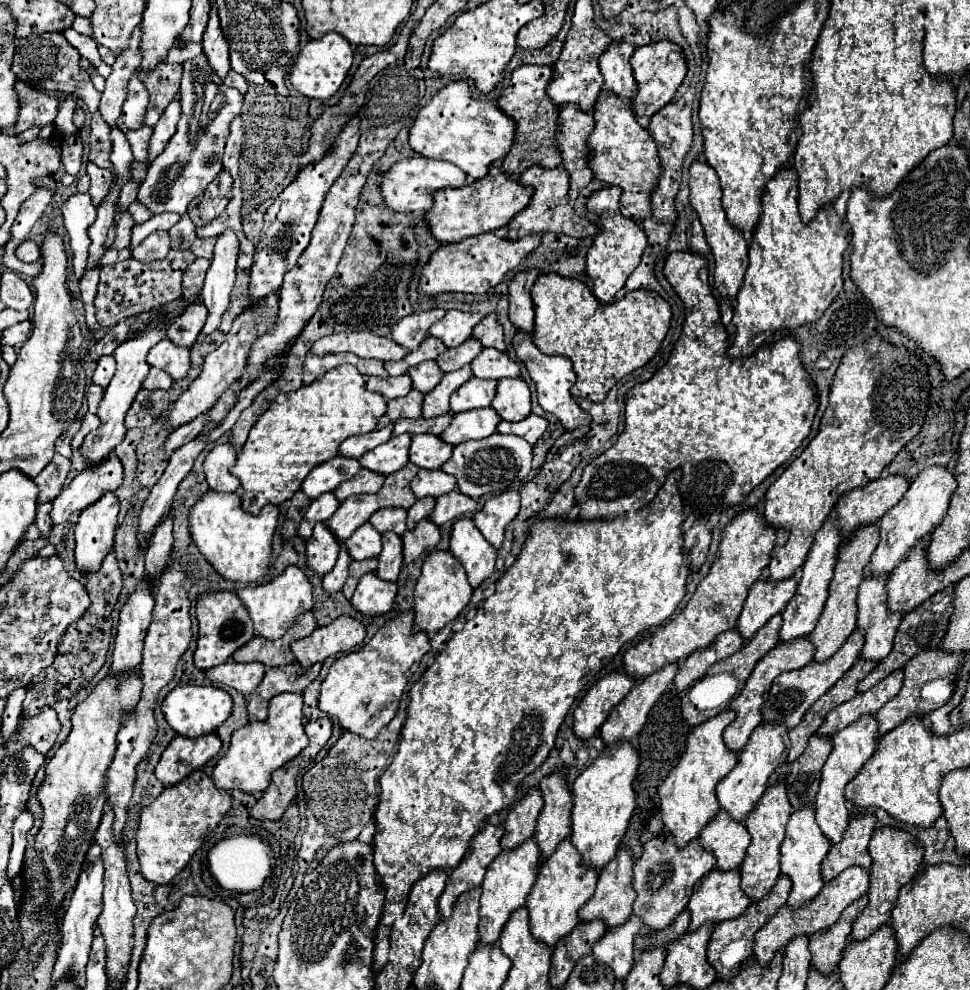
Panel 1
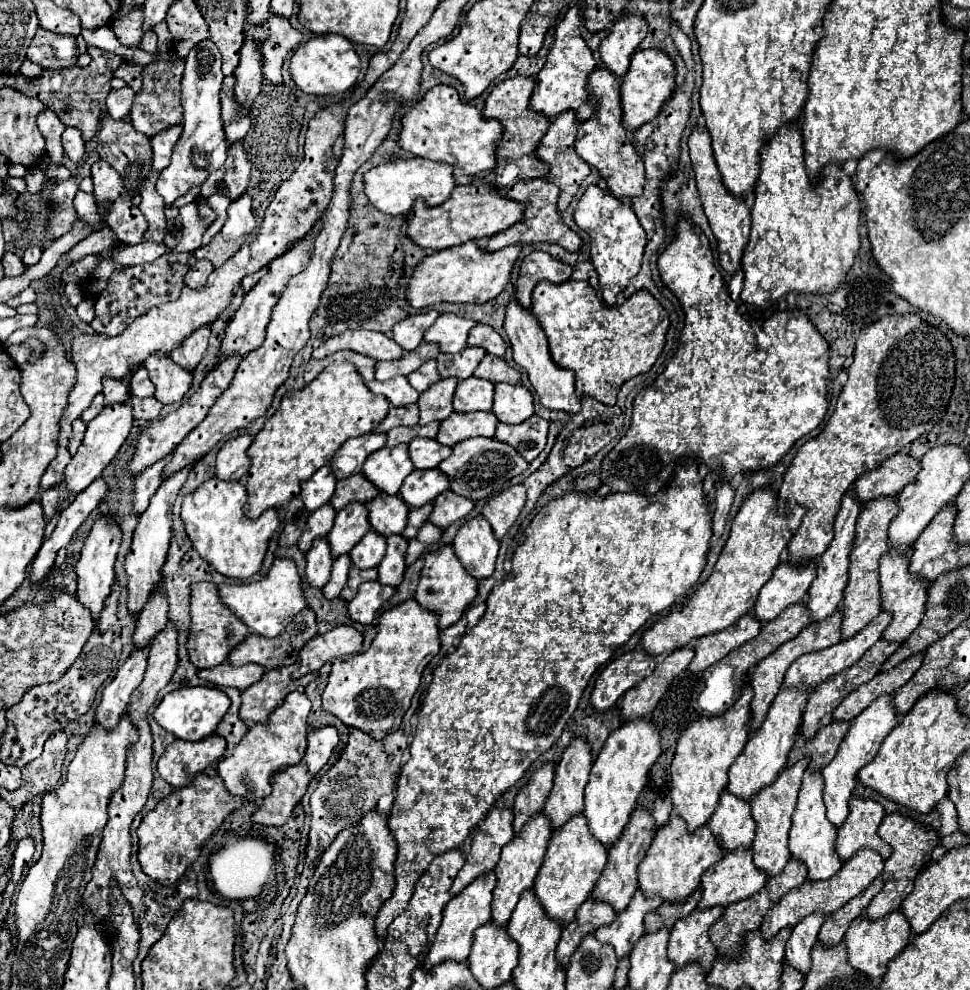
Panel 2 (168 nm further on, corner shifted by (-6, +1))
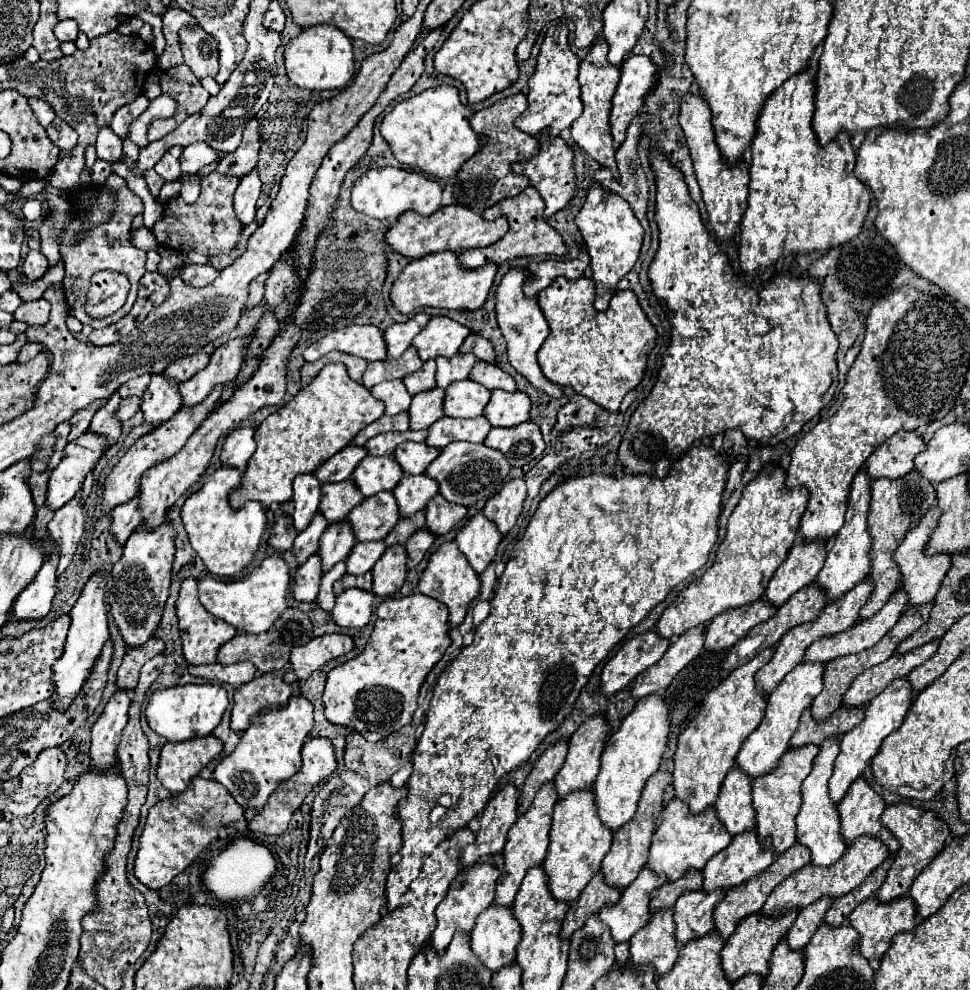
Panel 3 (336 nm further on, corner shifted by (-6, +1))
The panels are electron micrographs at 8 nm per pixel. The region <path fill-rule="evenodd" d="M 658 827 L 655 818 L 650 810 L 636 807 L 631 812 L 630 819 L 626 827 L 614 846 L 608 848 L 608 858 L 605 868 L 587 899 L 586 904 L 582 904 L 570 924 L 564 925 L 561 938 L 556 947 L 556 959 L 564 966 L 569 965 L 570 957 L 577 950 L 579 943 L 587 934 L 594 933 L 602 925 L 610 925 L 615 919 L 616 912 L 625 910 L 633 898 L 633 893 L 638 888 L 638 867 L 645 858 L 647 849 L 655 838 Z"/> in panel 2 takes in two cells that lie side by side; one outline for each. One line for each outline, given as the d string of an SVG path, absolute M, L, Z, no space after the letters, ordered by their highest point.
M636 807L631 812L630 819L626 827L623 828L621 836L615 841L614 846L608 848L607 863L595 885L595 889L591 892L593 898L609 903L615 912L625 910L633 898L633 893L638 888L638 867L645 858L657 829L655 818L650 810Z
M590 896L586 904L582 904L574 920L563 927L556 947L558 963L568 966L572 953L577 950L583 937L594 933L602 925L610 925L615 916L616 912L609 903Z

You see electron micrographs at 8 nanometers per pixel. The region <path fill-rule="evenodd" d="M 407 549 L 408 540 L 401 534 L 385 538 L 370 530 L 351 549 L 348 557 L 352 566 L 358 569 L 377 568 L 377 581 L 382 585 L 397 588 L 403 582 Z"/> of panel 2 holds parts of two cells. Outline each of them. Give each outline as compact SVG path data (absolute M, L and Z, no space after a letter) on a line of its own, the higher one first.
M370 530L363 539L351 549L348 557L352 566L358 569L371 569L378 567L386 553L386 538Z
M400 535L386 538L386 553L377 568L378 578L382 585L397 588L403 582L406 570L406 552L408 540Z

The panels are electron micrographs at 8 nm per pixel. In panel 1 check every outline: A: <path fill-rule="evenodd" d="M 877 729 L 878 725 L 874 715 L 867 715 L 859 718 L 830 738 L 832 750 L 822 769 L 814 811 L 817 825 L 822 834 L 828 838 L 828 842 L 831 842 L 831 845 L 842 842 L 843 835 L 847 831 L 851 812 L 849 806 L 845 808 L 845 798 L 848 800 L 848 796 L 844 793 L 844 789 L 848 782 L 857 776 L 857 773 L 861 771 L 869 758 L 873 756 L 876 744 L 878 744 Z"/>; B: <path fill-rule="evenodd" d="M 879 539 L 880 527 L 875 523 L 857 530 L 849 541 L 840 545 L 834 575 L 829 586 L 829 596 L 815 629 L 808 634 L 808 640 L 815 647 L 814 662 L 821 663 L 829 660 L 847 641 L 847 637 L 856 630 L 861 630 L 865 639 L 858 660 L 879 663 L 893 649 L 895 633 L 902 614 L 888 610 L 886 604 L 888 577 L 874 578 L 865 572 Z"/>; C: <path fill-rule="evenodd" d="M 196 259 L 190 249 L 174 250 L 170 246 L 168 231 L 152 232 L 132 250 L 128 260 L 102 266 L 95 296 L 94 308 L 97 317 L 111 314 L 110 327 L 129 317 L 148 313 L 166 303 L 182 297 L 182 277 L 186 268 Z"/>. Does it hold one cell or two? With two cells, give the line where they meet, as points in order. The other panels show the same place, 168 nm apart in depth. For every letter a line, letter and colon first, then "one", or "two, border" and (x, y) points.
A: one
B: two, border (865, 573), (858, 585), (855, 598), (856, 629)
C: two, border (172, 249), (164, 257), (148, 262), (138, 261), (132, 257)

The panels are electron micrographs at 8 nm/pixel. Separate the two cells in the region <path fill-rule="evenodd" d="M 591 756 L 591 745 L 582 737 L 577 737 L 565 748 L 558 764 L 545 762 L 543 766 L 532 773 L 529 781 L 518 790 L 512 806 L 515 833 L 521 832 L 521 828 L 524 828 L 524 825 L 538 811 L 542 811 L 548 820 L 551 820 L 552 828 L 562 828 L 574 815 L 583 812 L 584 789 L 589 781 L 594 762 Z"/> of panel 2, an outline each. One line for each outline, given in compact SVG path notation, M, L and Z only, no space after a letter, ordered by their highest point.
M577 737L565 748L561 760L556 764L553 787L542 810L548 820L551 820L552 828L562 828L574 815L583 812L584 789L589 781L590 771L594 762L591 756L591 745L582 737Z
M545 762L543 766L532 773L529 781L518 790L512 806L515 833L521 832L521 828L524 828L531 817L544 809L545 801L553 787L555 768L556 764Z

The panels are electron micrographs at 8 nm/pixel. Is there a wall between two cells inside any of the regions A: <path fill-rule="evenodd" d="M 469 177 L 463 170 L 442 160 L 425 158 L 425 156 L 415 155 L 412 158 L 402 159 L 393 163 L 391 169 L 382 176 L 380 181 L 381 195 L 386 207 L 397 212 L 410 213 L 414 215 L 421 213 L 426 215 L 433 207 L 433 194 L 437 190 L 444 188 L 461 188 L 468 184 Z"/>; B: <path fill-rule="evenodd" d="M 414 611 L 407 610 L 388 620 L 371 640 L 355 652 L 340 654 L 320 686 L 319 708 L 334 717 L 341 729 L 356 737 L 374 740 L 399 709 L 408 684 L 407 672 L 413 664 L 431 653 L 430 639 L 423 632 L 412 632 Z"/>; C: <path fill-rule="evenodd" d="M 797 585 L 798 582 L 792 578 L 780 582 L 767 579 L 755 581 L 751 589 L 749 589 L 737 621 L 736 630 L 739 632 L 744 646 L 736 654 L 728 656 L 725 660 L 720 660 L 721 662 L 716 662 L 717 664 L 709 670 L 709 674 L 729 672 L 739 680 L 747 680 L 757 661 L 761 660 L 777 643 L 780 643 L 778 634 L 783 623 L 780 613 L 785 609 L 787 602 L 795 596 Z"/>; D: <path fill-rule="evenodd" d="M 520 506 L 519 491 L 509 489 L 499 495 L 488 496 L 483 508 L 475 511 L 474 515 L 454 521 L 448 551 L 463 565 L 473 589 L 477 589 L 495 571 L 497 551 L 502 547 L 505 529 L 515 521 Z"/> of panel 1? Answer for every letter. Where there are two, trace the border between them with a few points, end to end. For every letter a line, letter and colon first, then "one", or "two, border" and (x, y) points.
A: one
B: one
C: two, border (779, 614), (773, 615), (744, 643)
D: two, border (471, 516), (473, 523), (480, 533), (497, 550)

